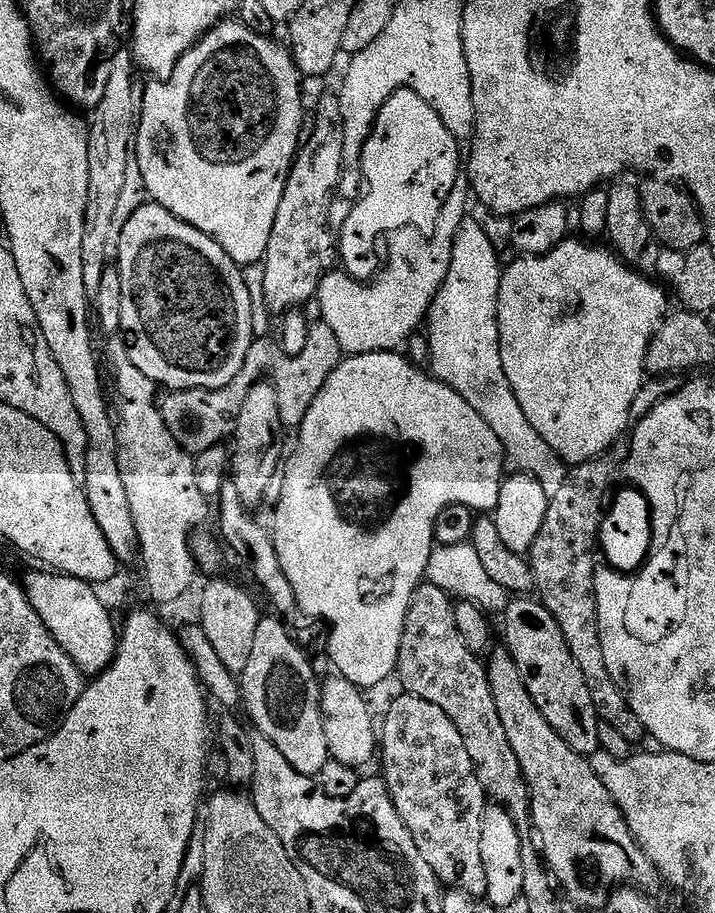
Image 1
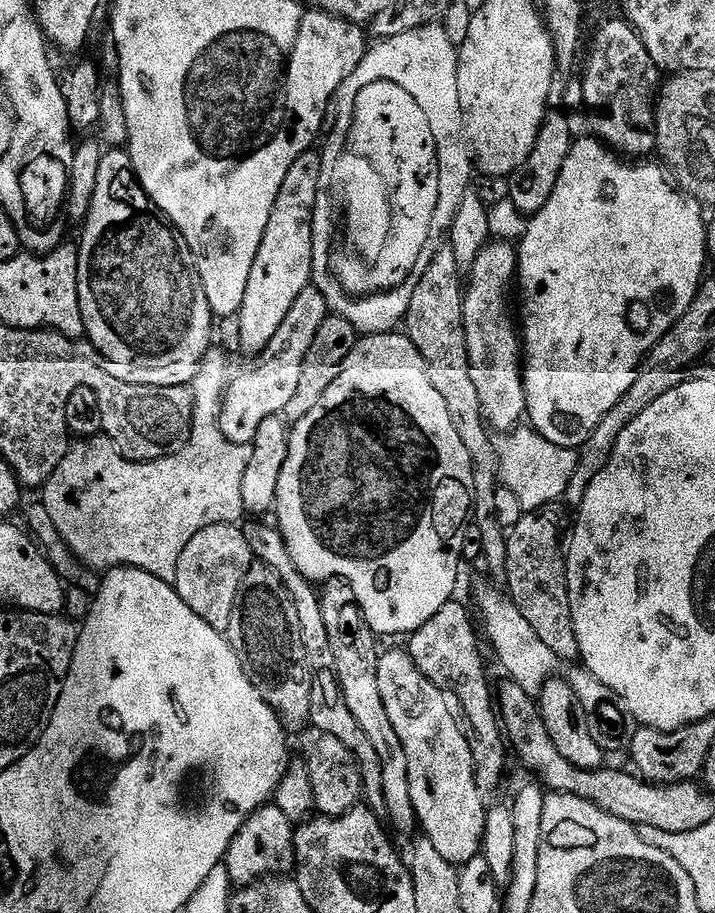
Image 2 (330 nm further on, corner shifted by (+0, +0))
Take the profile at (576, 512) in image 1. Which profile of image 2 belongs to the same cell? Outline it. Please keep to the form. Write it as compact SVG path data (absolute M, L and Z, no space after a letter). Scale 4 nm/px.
M526 514L507 533L506 591L518 606L522 618L530 622L530 630L550 646L557 661L580 660L578 642L570 614L566 548L560 544L560 528L548 514Z

